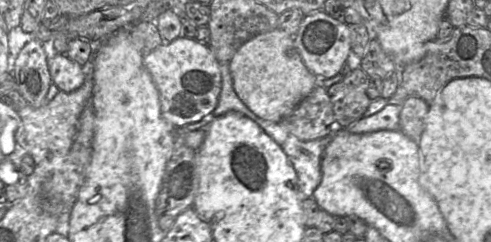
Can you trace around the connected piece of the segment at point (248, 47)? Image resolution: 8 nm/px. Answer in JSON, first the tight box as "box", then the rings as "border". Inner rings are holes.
{"box":[228,28,319,123],"border":[[[280,28],[260,33],[246,41],[228,65],[240,100],[256,116],[274,123],[290,115],[319,82],[305,66],[295,45],[295,35]]]}

